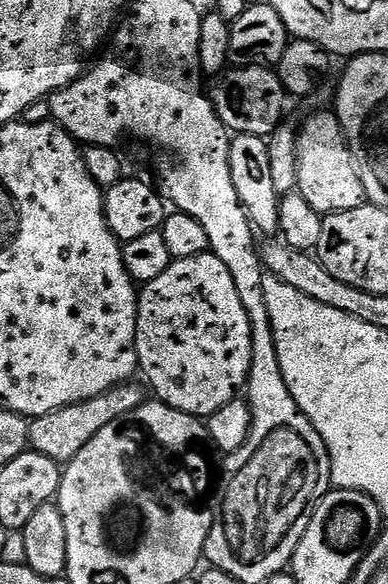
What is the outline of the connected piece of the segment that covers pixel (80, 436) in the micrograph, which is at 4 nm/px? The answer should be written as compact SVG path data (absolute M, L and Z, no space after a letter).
M133 381L120 383L118 387L113 387L99 397L91 397L82 403L67 405L63 409L43 413L43 417L38 419L29 420L29 447L43 453L43 457L51 457L51 461L68 465L75 457L79 457L83 445L87 445L87 441L91 441L95 433L107 429L111 421L127 417L127 413L139 409L142 403L146 402L147 395L144 395L135 384Z

